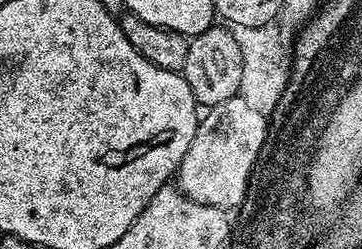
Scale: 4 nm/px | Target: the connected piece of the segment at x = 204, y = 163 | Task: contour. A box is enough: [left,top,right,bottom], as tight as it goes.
[175,95,267,211]

